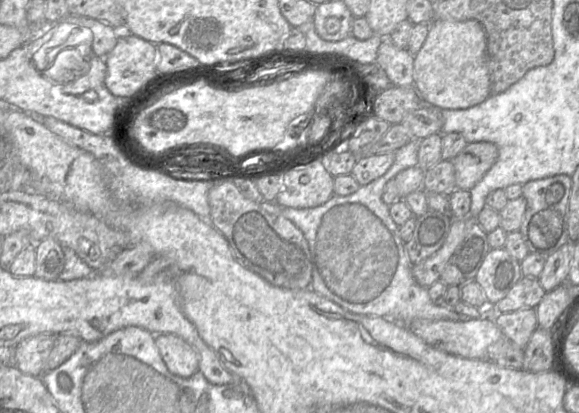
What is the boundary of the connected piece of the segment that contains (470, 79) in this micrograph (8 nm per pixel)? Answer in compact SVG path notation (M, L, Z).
M432 20L425 42L414 56L414 88L423 103L443 109L467 109L490 96L487 33L476 20Z

